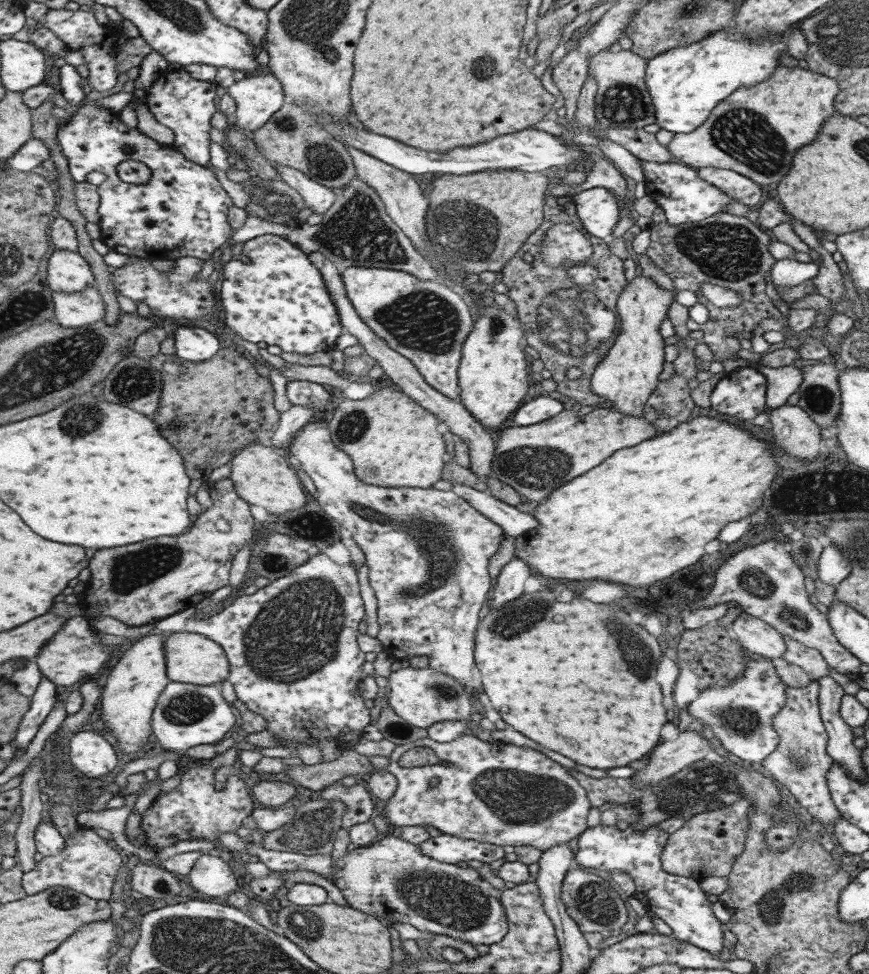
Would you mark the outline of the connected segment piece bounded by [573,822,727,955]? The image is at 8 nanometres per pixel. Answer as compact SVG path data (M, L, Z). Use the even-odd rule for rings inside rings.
M631 822L626 830L621 832L616 826L595 826L583 830L577 836L577 852L574 854L574 862L582 866L583 870L590 870L607 877L611 870L620 870L628 874L634 884L632 896L638 899L645 906L647 911L654 912L659 920L663 920L671 928L671 936L681 942L688 942L698 946L707 952L715 955L721 951L726 944L723 939L724 926L717 921L711 913L711 903L705 899L705 893L699 887L699 881L693 878L681 877L675 874L667 874L660 865L660 854L667 842L669 834L657 829L657 825L651 825L643 831L633 830L635 822Z

